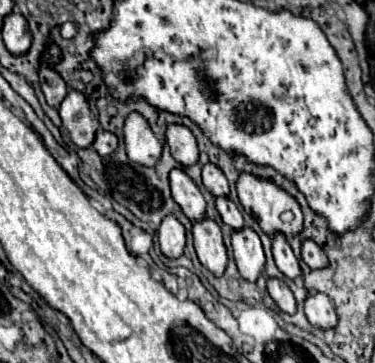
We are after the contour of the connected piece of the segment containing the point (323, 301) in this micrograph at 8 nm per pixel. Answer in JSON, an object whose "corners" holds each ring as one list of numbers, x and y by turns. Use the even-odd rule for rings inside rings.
{"corners":[[310,292,304,300,304,312,306,318,310,320,312,326,320,326,320,328,332,328,336,326,336,312,334,312,334,304,330,302,330,298,322,292]]}

